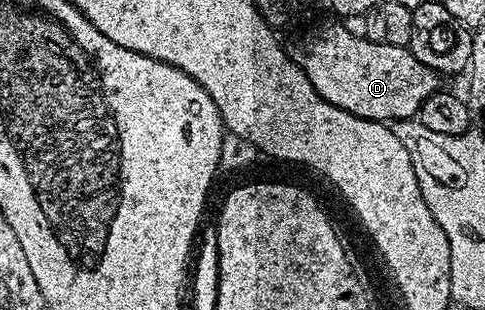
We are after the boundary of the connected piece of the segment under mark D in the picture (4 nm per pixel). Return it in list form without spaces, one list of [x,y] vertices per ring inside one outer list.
[[[341,22],[327,24],[324,28],[315,28],[312,32],[305,33],[303,40],[290,45],[289,55],[295,63],[303,67],[303,73],[307,75],[309,82],[313,82],[313,90],[317,90],[317,94],[321,94],[325,102],[366,120],[410,120],[418,113],[421,102],[425,102],[425,98],[441,88],[440,77],[429,66],[425,66],[425,62],[417,62],[410,48],[358,40],[349,34],[349,30],[345,30]]]

